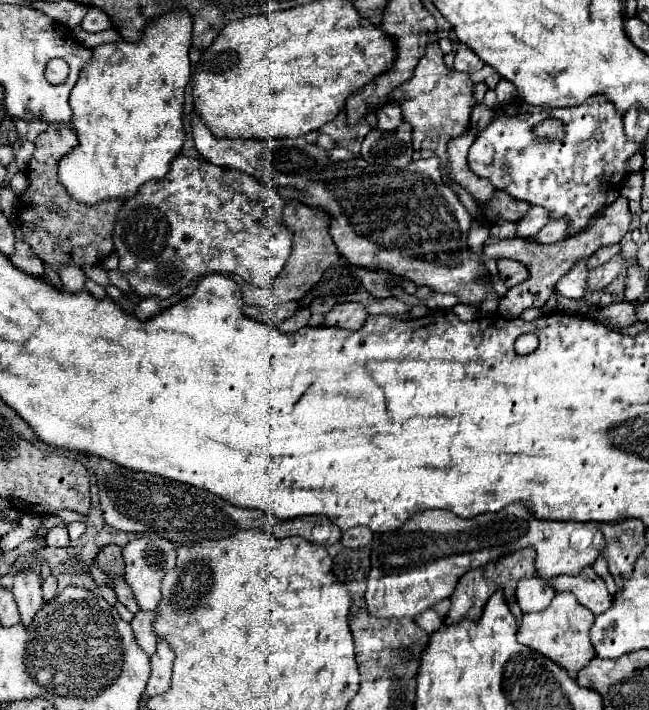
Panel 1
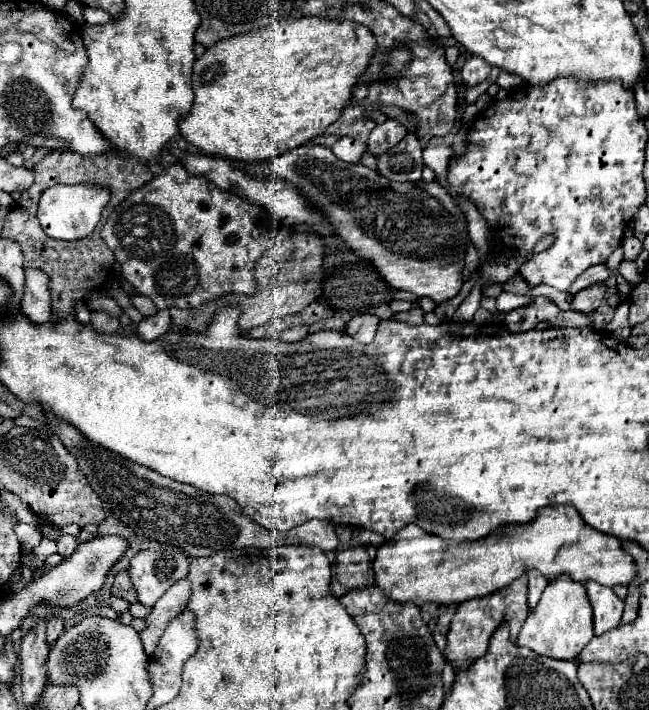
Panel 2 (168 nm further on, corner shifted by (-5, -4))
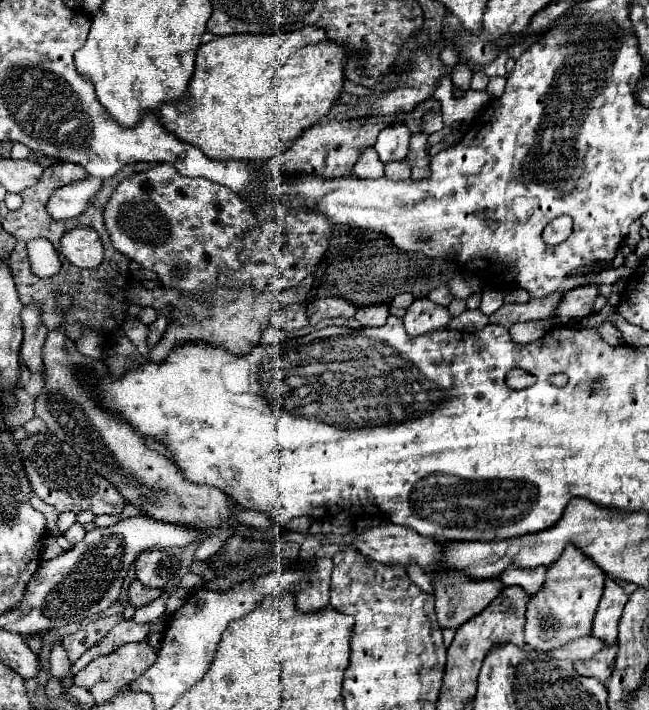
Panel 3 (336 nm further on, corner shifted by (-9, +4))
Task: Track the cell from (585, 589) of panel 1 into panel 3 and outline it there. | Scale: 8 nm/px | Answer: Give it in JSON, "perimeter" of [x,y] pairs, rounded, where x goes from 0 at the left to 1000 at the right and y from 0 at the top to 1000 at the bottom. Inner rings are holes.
{"perimeter":[[[932,815],[932,832],[914,875],[914,897],[923,897],[935,906],[951,906],[951,877],[966,844],[966,835],[945,815]]]}

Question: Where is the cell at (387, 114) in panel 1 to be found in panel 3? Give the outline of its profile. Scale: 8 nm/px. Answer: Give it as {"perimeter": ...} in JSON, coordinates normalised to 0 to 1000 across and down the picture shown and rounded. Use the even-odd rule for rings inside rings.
{"perimeter":[[[609,173],[609,176],[593,179],[584,187],[581,201],[578,201],[578,213],[581,213],[584,224],[590,230],[624,224],[624,218],[630,213],[630,193],[633,193],[633,185],[627,182],[624,173]]]}

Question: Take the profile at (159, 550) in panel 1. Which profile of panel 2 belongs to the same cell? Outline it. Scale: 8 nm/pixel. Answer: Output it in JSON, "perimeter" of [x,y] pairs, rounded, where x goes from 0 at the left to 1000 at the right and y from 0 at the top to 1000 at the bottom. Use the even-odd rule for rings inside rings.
{"perimeter":[[[217,776],[202,787],[199,799],[202,821],[214,838],[214,846],[227,855],[236,855],[239,846],[288,807],[291,785],[276,776],[263,776],[263,782]]]}

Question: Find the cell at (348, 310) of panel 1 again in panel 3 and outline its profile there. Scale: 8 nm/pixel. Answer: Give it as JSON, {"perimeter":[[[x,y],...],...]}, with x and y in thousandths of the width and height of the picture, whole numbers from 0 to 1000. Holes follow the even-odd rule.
{"perimeter":[[[569,430],[550,435],[547,441],[547,449],[556,455],[556,461],[587,461],[593,458],[596,446],[599,446],[596,430]]]}

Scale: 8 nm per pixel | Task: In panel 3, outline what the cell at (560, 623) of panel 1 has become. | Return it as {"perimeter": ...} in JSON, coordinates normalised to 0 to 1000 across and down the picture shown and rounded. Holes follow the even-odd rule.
{"perimeter":[[[877,768],[867,782],[843,801],[843,813],[831,835],[824,835],[812,855],[809,906],[824,917],[852,917],[889,897],[911,892],[917,858],[929,838],[932,807],[892,773]]]}

